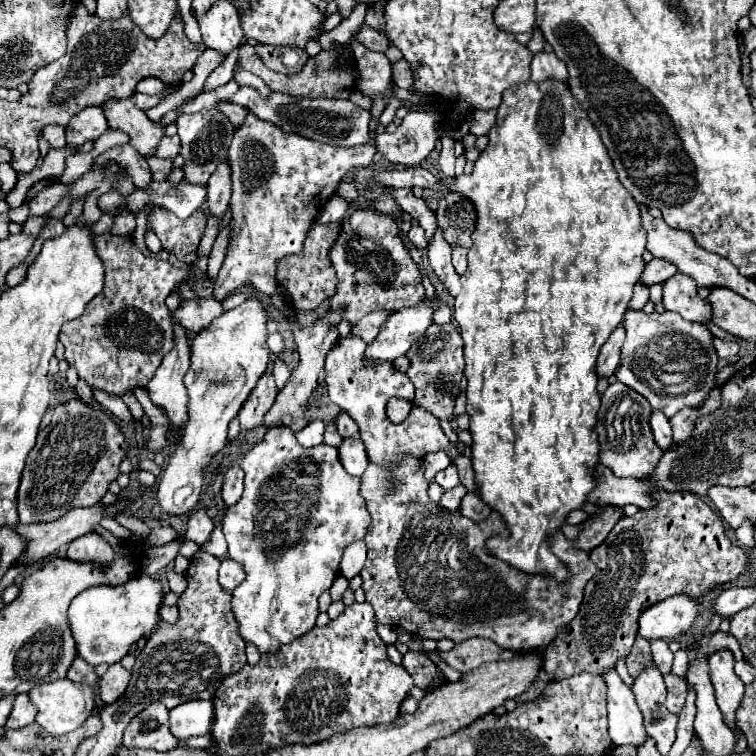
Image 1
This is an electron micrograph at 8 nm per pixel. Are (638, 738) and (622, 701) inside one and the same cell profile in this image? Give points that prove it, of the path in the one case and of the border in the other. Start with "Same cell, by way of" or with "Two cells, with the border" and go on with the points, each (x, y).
Same cell, by way of (630, 720)

